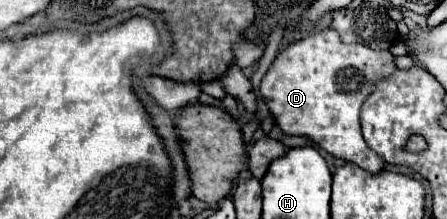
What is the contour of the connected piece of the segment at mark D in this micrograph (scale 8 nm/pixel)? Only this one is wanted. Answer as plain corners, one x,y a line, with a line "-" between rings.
326,28
316,33
310,33
290,46
286,46
278,58
268,68
266,76
260,82
260,92
264,96
264,102
268,104
274,120
278,126
290,134
290,136
308,136
316,146
324,148
336,158
344,158
348,162
358,164
360,168
368,172
380,172
384,170
386,162
380,154
370,152
370,146
362,138
360,128
360,108
366,102
366,98
374,92
376,84
386,80
396,68
394,54
390,50
372,50
362,44
344,44
340,34
332,28

